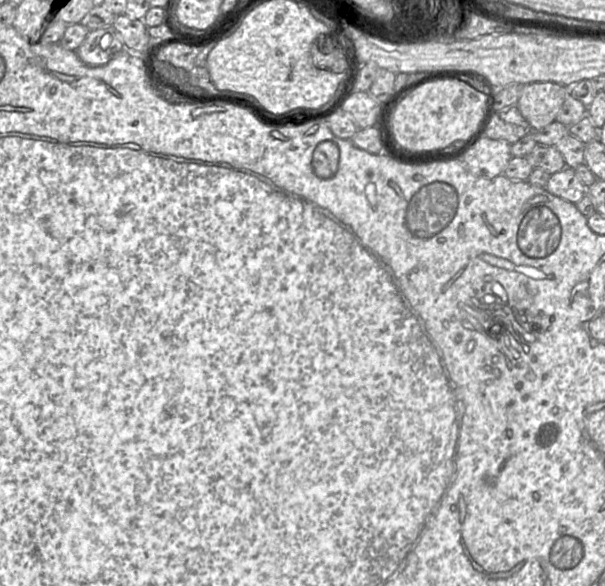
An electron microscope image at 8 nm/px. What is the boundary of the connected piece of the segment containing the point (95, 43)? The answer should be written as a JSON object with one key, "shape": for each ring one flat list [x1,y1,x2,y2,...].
{"shape":[[113,27,91,30,80,47,78,57,88,66,101,66,110,62,123,50,129,50,122,35]]}

